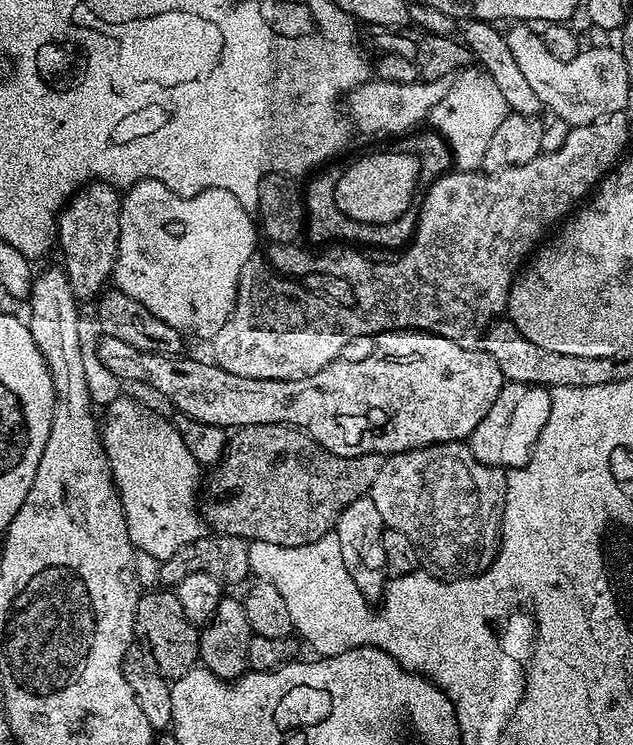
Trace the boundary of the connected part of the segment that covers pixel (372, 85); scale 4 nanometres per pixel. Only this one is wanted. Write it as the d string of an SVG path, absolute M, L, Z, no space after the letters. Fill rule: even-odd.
M443 76L434 82L426 82L425 84L396 84L393 80L382 80L379 78L369 78L365 84L360 84L357 88L353 88L346 97L346 108L348 104L347 115L350 117L351 123L360 132L365 132L368 136L392 136L395 132L408 132L415 124L420 124L431 117L434 106L445 103L449 92L453 91L454 82L452 76Z

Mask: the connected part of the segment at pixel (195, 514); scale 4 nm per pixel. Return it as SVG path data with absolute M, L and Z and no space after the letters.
M120 396L108 408L108 417L102 420L102 439L108 462L124 507L124 517L133 548L145 552L161 562L169 560L180 548L186 547L192 540L205 535L206 524L198 507L198 493L202 488L202 466L186 450L178 434L175 423L163 420L156 412L151 412L144 404Z

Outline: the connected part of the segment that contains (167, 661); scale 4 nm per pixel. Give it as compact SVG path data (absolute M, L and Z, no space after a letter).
M156 590L145 591L136 604L134 640L150 667L171 682L185 676L191 668L197 667L200 658L200 634L197 625L190 618L186 618L186 610L182 610L182 602L178 602L175 591L152 591Z

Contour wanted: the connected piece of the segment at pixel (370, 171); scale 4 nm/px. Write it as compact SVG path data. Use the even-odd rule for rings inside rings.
M372 152L356 160L336 178L336 201L340 211L360 224L385 224L413 207L412 195L419 186L422 162L408 152Z

